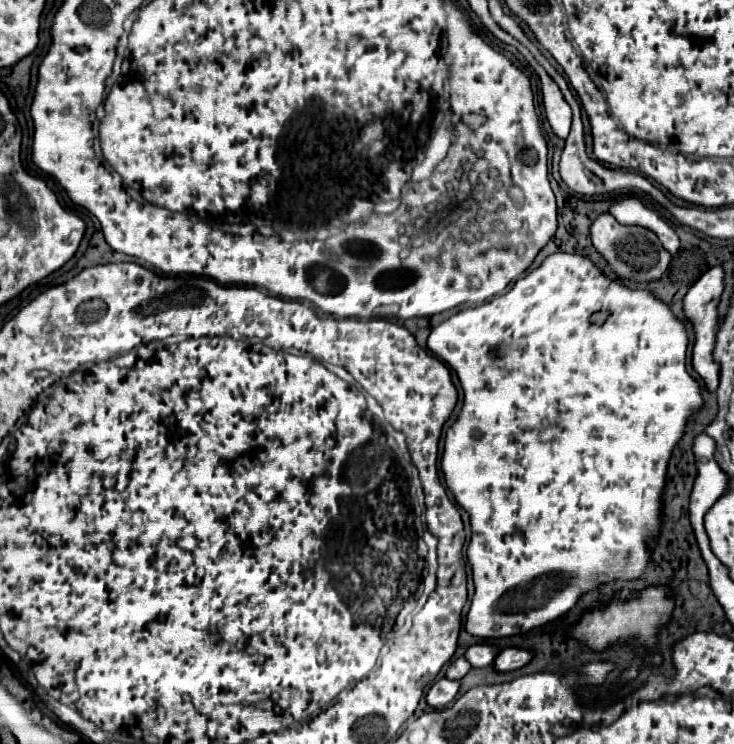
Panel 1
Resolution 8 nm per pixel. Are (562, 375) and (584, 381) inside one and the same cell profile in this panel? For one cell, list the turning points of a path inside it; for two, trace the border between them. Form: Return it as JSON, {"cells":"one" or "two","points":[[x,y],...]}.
{"cells":"one","points":[[560,386]]}

